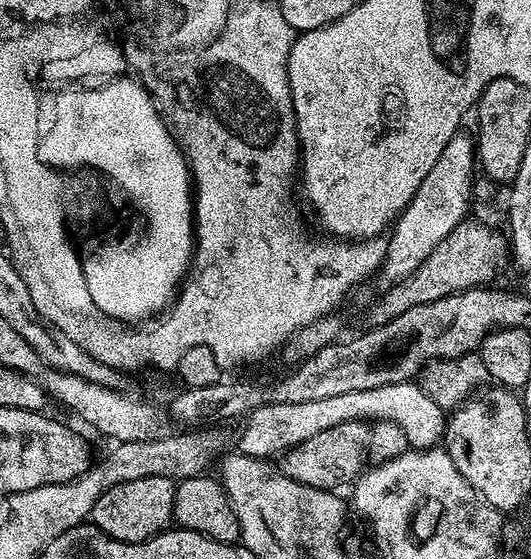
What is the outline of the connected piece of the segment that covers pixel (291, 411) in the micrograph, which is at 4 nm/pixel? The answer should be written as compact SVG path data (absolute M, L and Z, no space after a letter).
M416 381L389 383L379 388L367 388L363 392L347 392L340 396L327 396L327 400L307 400L307 404L267 404L250 411L244 419L245 427L237 438L236 449L252 458L276 459L293 446L302 446L311 436L335 424L347 424L347 420L376 420L393 422L403 428L410 447L428 450L436 447L445 437L446 423L437 422L439 409L434 400Z

